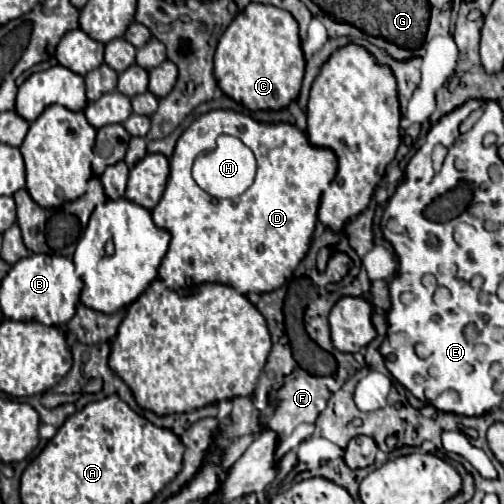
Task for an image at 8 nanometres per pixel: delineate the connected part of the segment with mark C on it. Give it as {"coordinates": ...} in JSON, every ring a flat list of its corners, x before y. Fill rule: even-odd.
{"coordinates":[[250,3,244,11,240,11,234,17,230,27,224,31,224,35,218,41,214,53,214,77,224,95,228,95,230,99,244,105,250,111,266,111,266,109,276,111,288,107,290,101,298,97,304,77,304,53,300,49,296,19,280,7]]}

